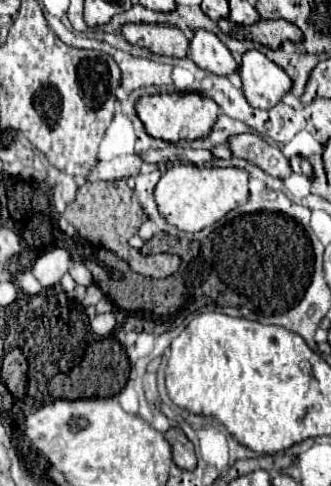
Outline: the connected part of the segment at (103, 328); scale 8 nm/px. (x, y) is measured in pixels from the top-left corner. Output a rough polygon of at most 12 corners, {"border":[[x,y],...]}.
{"border":[[112,313],[90,321],[96,335],[108,337],[116,327]]}

